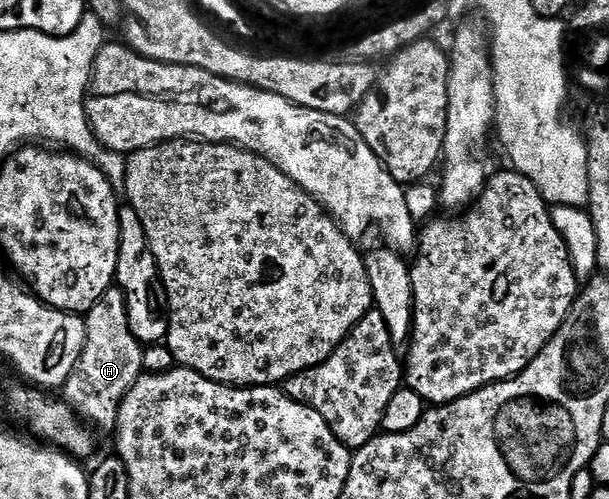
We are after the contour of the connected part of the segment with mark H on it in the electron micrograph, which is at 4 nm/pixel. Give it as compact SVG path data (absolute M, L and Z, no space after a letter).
M111 285L104 292L101 300L97 300L97 304L93 304L93 308L87 311L83 323L87 333L85 348L81 352L79 362L73 368L73 372L67 377L67 381L63 383L61 394L64 394L62 394L62 397L72 407L78 408L84 415L87 413L101 429L111 432L114 431L117 424L119 409L129 392L129 388L133 388L133 384L138 380L140 374L144 373L143 351L145 346L144 343L137 340L137 336L133 336L133 332L129 328L129 312L125 304L125 296L118 285Z

